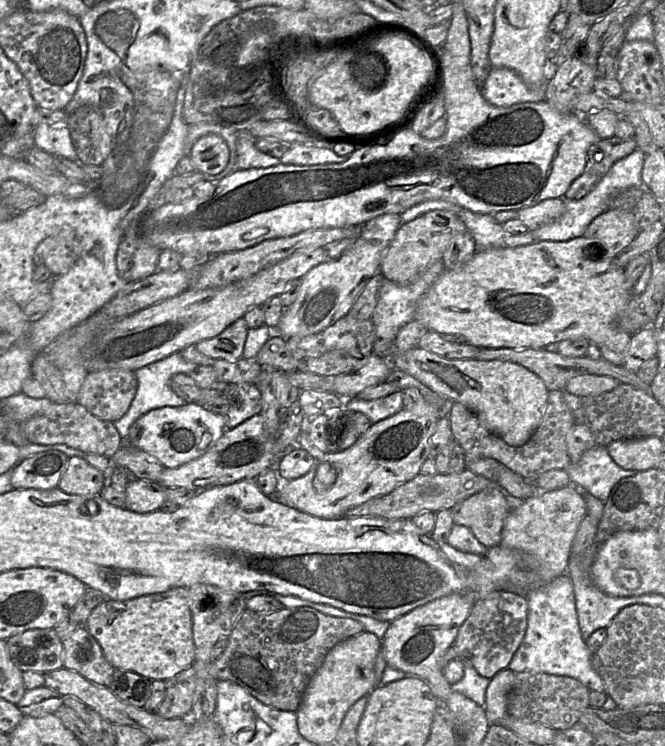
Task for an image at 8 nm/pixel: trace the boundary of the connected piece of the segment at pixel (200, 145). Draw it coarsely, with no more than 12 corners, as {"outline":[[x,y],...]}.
{"outline":[[197,139],[188,155],[196,171],[213,175],[230,157],[225,140]]}

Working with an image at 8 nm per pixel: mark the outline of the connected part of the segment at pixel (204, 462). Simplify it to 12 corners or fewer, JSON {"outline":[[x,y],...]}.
{"outline":[[256,414],[158,483],[197,493],[256,479],[279,445]]}

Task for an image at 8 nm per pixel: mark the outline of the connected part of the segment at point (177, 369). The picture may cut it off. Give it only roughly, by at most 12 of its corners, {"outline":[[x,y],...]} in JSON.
{"outline":[[176,352],[134,371],[137,391],[113,422],[125,440],[145,413],[186,402],[171,389],[176,374],[198,365]]}

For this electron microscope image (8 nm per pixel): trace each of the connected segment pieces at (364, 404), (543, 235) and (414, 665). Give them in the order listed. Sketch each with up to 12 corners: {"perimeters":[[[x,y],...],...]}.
{"perimeters":[[[398,390],[373,400],[351,397],[342,406],[374,424],[403,408]],[[646,155],[616,161],[581,199],[562,197],[555,221],[532,231],[535,241],[583,236],[610,199],[644,187]],[[452,593],[392,621],[387,666],[426,681],[443,704],[440,661],[474,595]]]}

